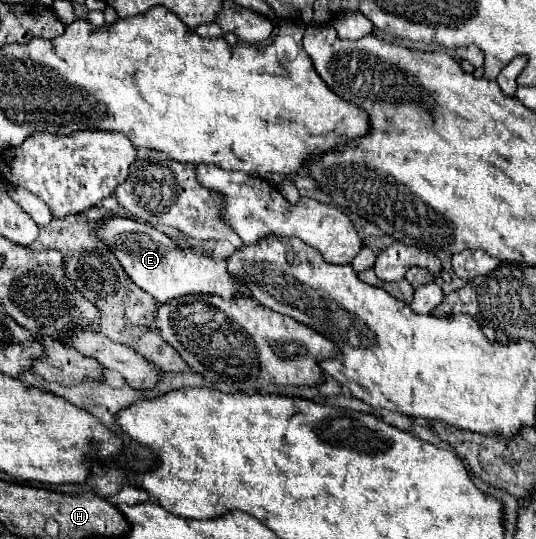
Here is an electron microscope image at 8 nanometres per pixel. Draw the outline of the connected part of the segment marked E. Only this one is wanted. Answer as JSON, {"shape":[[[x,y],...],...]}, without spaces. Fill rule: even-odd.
{"shape":[[[104,218],[102,226],[98,228],[98,236],[110,244],[132,282],[136,282],[162,304],[188,294],[214,294],[226,300],[246,296],[244,284],[228,272],[226,258],[218,262],[208,254],[196,254],[192,248],[180,248],[170,236],[162,234],[150,224],[142,224],[130,218]]]}

